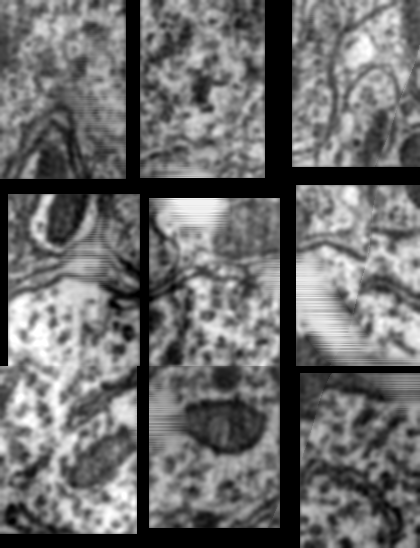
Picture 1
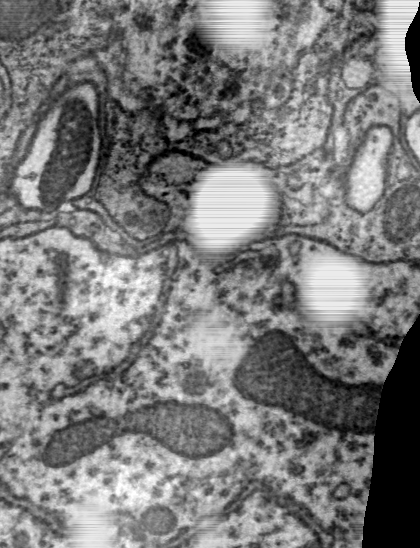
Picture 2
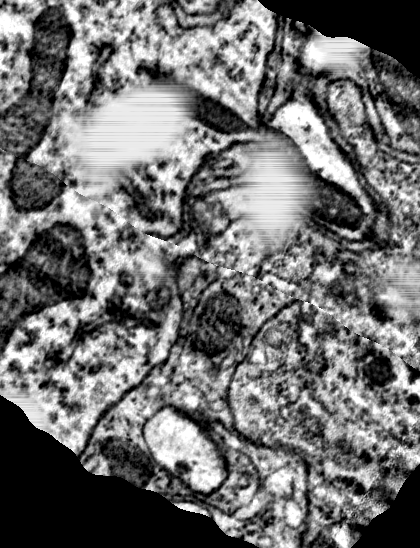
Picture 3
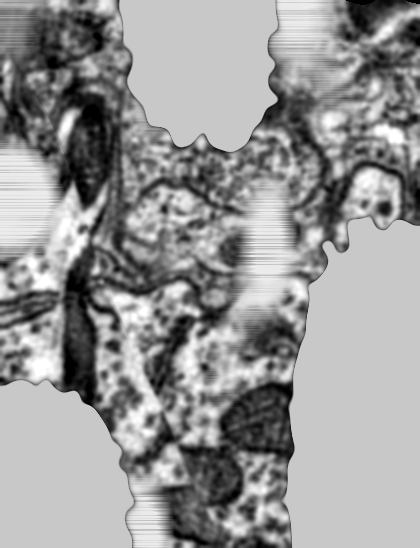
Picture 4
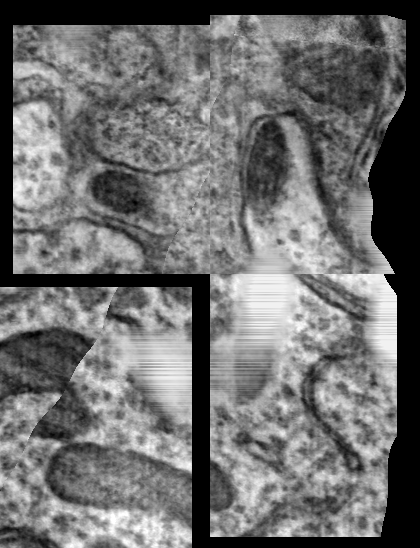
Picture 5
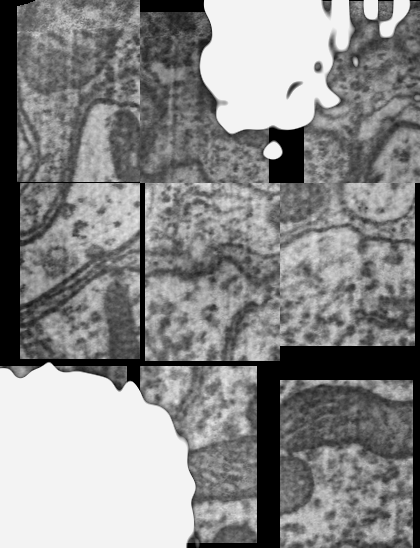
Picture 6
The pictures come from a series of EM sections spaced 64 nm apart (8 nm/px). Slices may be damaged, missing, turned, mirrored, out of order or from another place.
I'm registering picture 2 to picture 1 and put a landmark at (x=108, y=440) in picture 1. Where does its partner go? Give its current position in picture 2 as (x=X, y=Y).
(x=82, y=424)

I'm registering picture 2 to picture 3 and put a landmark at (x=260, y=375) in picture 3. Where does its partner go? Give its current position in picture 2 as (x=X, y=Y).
(x=264, y=142)

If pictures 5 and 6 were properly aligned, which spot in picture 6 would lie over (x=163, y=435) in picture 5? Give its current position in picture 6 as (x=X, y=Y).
(x=180, y=423)

